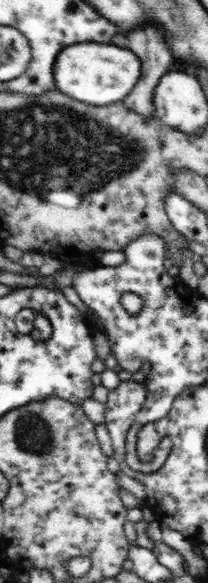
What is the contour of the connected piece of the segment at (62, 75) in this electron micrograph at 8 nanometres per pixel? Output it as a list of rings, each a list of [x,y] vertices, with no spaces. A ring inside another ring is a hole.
[[[84,41],[66,47],[59,55],[53,67],[57,89],[88,105],[110,105],[122,101],[142,75],[140,58],[129,47],[121,48],[113,43]]]

